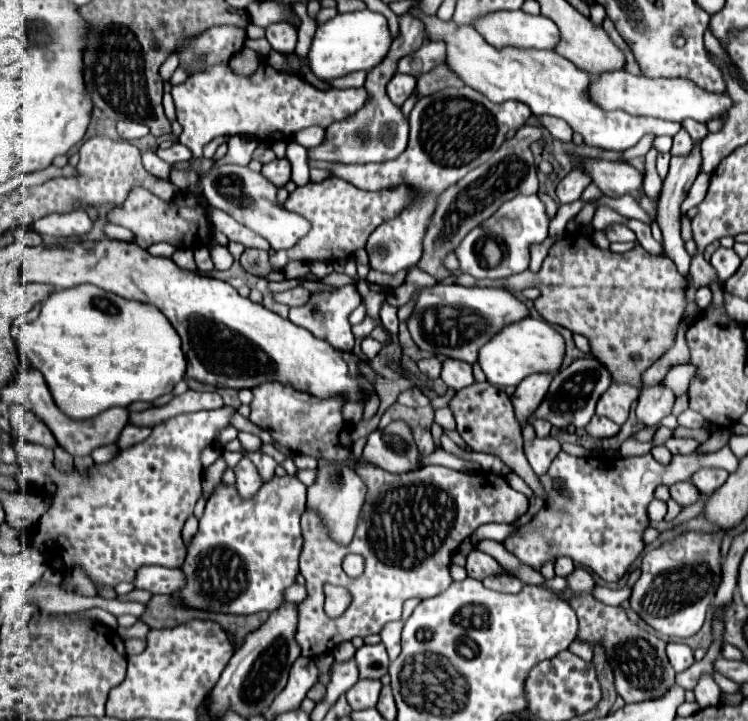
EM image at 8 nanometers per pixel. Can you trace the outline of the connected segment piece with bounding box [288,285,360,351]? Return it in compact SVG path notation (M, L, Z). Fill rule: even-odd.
M346 285L340 289L332 289L332 291L322 291L322 293L312 293L310 301L302 307L294 307L290 309L288 319L304 329L308 329L310 333L314 333L320 339L326 339L332 347L342 349L342 351L352 351L354 347L354 335L350 331L350 323L348 323L348 315L360 305L360 295L356 291L354 285Z

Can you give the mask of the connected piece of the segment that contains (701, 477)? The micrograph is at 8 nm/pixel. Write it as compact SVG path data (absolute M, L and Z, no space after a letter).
M704 469L704 471L698 471L696 475L692 475L692 483L698 487L700 493L712 493L726 481L726 477L728 477L728 473L724 473L720 469Z

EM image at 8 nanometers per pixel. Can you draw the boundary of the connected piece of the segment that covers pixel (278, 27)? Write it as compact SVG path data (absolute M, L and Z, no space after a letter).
M272 23L266 27L266 39L272 49L280 53L292 53L296 47L296 29L288 27L288 23Z

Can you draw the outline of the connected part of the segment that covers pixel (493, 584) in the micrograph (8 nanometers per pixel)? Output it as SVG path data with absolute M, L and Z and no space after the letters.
M490 575L482 581L488 589L498 591L498 593L518 593L524 589L526 583L522 583L520 579L512 577L512 575Z

